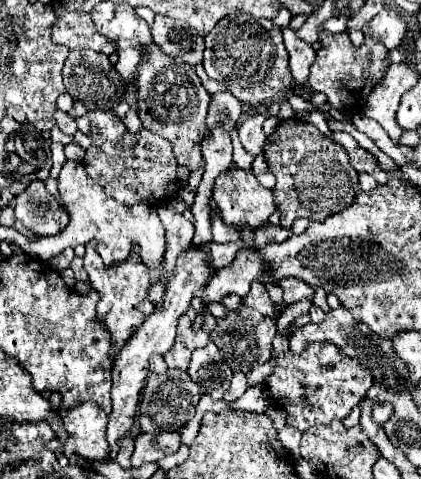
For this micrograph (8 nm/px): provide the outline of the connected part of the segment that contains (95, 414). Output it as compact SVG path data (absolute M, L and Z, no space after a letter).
M81 403L71 407L63 417L63 427L67 431L67 441L63 443L65 455L81 455L89 461L101 461L109 455L109 445L105 439L107 415L95 403Z

